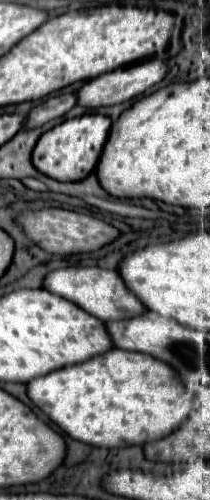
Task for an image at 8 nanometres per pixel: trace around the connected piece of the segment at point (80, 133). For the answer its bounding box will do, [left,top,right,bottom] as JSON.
[32,114,112,182]

